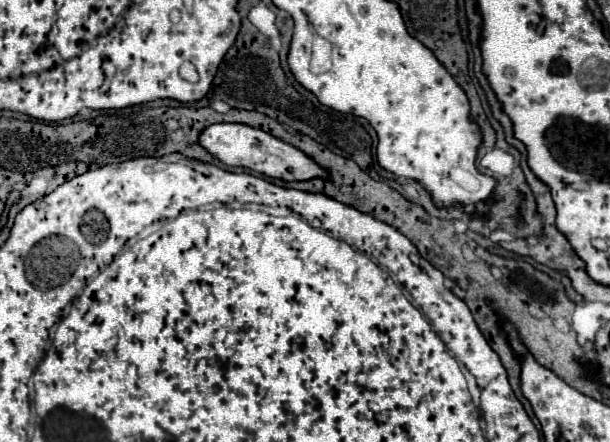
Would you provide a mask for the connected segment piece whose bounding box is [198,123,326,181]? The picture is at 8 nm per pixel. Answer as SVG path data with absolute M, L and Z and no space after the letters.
M214 123L200 133L198 141L220 163L230 165L230 167L246 167L246 169L252 169L266 177L284 179L284 181L326 177L326 171L322 171L322 167L318 167L310 157L302 155L302 151L298 151L296 147L276 139L274 135L270 135L262 129L254 129L244 123Z

